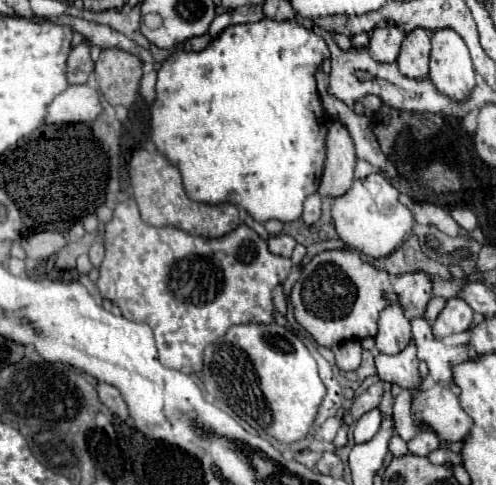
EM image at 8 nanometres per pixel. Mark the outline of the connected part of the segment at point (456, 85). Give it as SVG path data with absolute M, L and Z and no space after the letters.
M445 28L433 32L431 42L433 48L429 78L441 94L449 96L453 102L465 102L477 86L477 80L463 38L457 32Z

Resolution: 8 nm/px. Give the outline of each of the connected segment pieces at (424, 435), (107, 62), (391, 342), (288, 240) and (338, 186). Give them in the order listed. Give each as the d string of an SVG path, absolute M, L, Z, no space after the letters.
M417 432L415 438L411 438L407 442L407 448L411 454L417 454L417 456L427 456L429 452L433 452L435 448L439 448L439 438L435 432Z
M101 50L95 62L95 78L99 90L111 106L131 106L135 102L139 80L141 80L141 60L123 50Z
M391 304L381 312L375 342L381 354L399 354L411 342L411 324L399 304Z
M279 234L279 236L271 236L269 240L269 250L277 256L291 256L293 248L295 248L295 240L291 236L285 236L285 234Z
M331 122L327 134L327 160L319 184L319 196L343 196L355 182L355 162L355 146L347 128L341 122Z

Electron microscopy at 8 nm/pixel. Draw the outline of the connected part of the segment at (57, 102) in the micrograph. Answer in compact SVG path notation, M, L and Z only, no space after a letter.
M87 84L69 86L65 92L55 96L47 106L45 124L75 124L91 122L101 112L99 92Z

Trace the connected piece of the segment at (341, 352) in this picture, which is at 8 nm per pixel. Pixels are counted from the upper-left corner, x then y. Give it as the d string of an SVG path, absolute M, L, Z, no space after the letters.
M347 340L339 346L335 346L333 350L335 350L337 366L341 370L357 370L359 368L359 362L361 362L361 342L359 340Z

